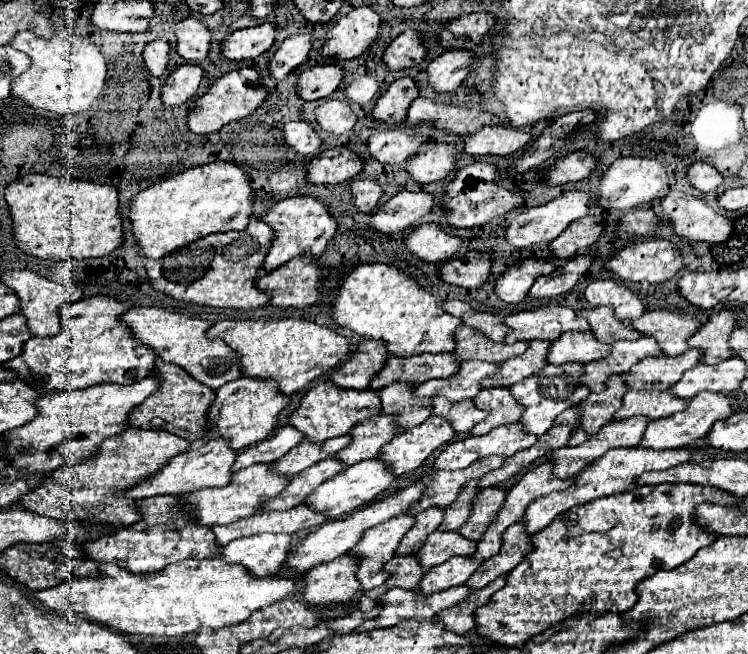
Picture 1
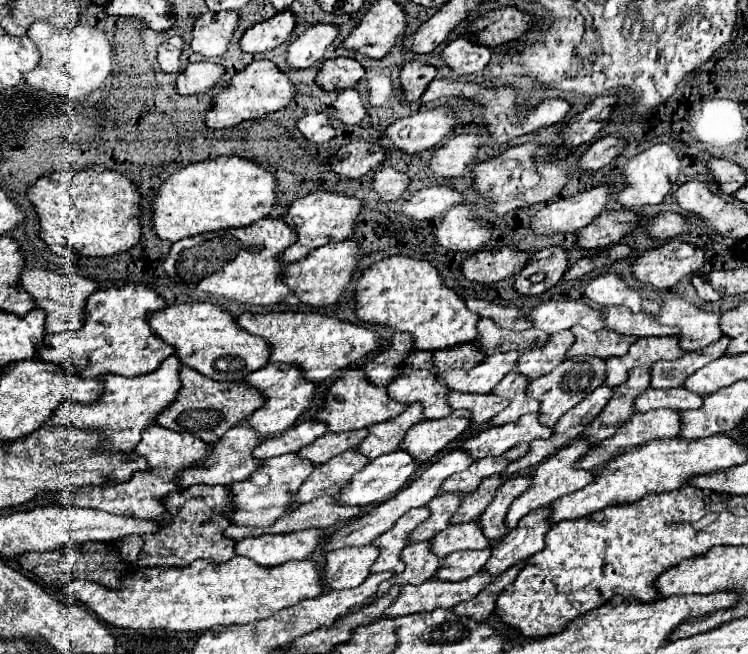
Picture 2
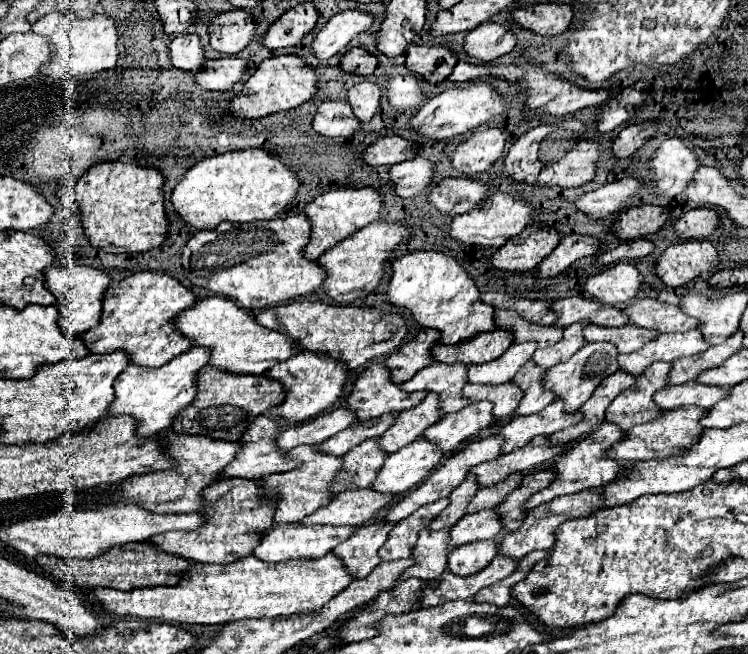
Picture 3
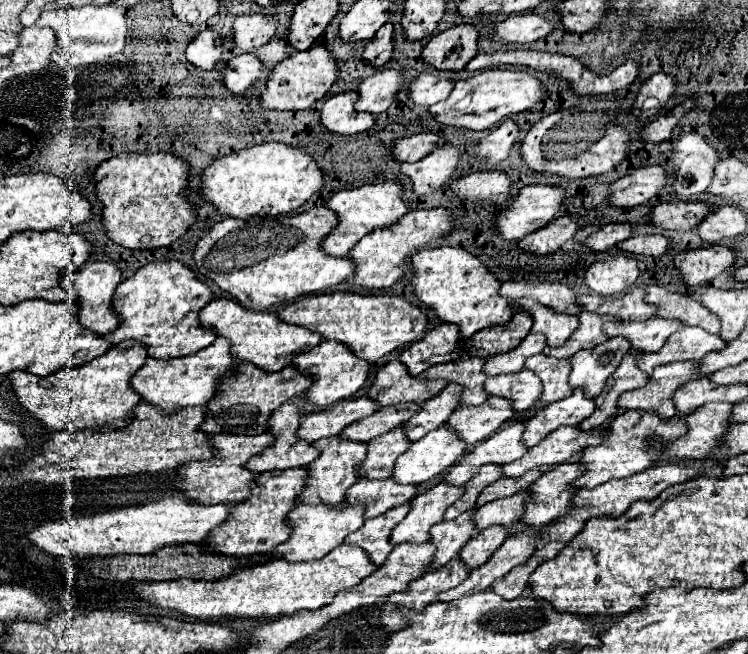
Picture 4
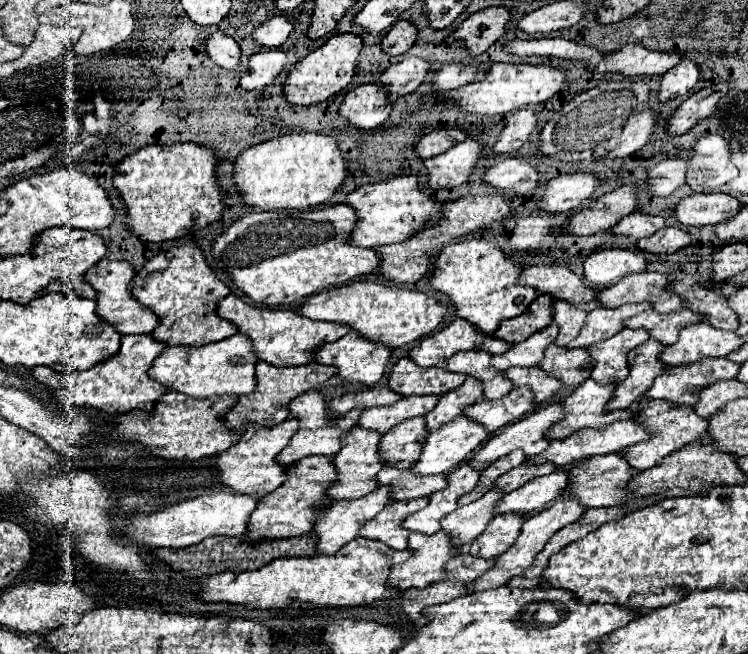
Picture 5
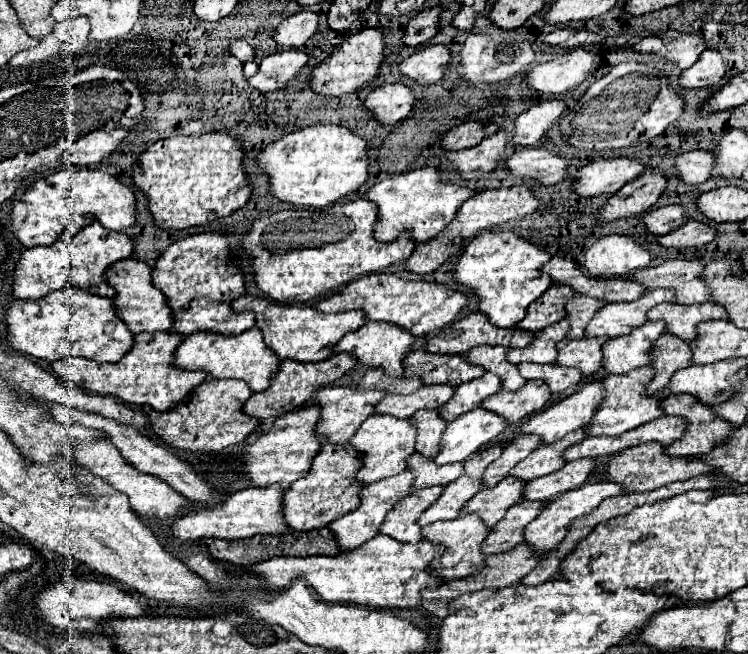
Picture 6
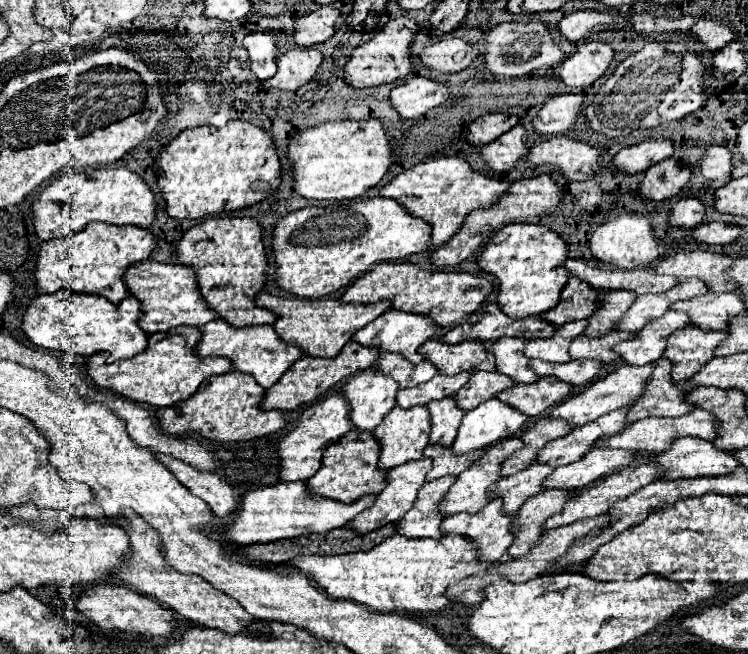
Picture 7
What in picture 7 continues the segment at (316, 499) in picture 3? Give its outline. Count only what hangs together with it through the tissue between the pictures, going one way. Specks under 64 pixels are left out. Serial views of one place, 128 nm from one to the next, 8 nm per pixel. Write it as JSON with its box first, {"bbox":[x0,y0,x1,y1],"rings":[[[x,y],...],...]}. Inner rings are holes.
{"bbox":[374,406,430,468],"rings":[[[396,406],[374,432],[384,440],[384,452],[380,452],[380,464],[384,468],[418,460],[430,442],[430,412],[426,406],[412,406],[408,410]]]}

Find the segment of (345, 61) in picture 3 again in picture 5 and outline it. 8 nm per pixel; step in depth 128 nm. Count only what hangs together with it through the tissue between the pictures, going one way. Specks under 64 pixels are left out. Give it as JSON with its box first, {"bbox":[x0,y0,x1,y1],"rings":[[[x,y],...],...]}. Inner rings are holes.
{"bbox":[382,20,418,56],"rings":[[[398,20],[390,28],[390,32],[384,36],[382,48],[384,48],[384,52],[388,52],[392,56],[404,54],[414,46],[416,36],[418,36],[418,28],[412,20]]]}

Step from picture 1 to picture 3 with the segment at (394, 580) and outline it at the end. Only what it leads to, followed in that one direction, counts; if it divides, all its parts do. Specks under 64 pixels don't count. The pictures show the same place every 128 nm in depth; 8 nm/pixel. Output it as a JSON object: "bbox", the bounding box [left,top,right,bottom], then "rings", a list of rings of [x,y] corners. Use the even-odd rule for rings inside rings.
{"bbox":[408,528,450,580],"rings":[[[424,528],[420,532],[420,544],[416,544],[412,556],[416,556],[416,566],[408,568],[408,576],[422,578],[422,580],[434,580],[440,578],[448,564],[450,554],[450,528],[444,530],[430,530]]]}

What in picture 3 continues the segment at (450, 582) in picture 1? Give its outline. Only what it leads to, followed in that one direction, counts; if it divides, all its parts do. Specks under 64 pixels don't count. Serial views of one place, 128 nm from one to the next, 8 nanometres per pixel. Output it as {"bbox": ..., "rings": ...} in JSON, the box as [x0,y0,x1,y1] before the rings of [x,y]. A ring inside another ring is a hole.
{"bbox":[448,540,498,576],"rings":[[[478,540],[458,546],[448,556],[448,570],[456,576],[472,576],[486,568],[490,560],[498,554],[494,540]]]}

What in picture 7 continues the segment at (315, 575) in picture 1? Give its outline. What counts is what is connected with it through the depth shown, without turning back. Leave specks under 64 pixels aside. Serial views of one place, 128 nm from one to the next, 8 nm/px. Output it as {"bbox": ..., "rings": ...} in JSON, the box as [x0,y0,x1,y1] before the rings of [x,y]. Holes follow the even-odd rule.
{"bbox":[400,476,456,538],"rings":[[[444,476],[432,482],[426,482],[420,488],[416,504],[404,514],[400,524],[400,534],[408,538],[440,538],[440,524],[446,518],[440,512],[440,502],[444,500],[448,488],[456,482],[452,476]]]}

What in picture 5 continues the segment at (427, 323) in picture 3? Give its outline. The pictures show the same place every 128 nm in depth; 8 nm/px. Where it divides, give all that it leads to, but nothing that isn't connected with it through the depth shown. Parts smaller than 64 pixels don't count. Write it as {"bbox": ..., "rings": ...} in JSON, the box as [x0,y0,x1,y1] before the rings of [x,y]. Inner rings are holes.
{"bbox":[432,240,538,334],"rings":[[[466,240],[440,250],[432,286],[450,296],[458,316],[470,320],[480,332],[494,334],[502,320],[520,316],[538,296],[536,288],[518,284],[522,272],[524,266],[516,264],[512,256],[504,254],[498,246],[474,246],[474,240]]]}

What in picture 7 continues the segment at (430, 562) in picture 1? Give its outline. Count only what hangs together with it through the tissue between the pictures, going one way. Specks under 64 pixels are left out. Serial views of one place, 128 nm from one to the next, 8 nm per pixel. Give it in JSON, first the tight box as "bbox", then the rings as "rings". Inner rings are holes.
{"bbox":[544,448,636,490],"rings":[[[594,448],[584,458],[558,466],[552,476],[544,480],[546,488],[566,488],[566,490],[580,490],[594,480],[606,476],[608,472],[618,472],[634,462],[636,452],[630,450],[614,450],[614,448]]]}

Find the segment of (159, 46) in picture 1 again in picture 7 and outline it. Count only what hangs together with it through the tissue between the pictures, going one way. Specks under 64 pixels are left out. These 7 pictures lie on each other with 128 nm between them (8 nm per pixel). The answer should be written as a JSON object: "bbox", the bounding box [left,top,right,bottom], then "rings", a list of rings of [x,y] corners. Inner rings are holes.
{"bbox":[244,32,278,80],"rings":[[[250,32],[244,38],[244,46],[248,48],[250,54],[250,68],[260,80],[268,80],[278,72],[276,66],[276,56],[278,56],[278,46],[276,38],[270,32]]]}

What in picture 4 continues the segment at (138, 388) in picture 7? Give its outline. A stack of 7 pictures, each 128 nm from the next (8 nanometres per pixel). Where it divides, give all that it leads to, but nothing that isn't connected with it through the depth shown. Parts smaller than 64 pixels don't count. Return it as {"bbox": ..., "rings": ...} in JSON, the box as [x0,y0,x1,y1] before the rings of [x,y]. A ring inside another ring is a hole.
{"bbox":[10,340,148,430],"rings":[[[124,340],[112,346],[104,356],[80,368],[62,368],[52,376],[36,376],[32,372],[16,370],[10,374],[12,388],[20,404],[36,416],[48,430],[86,430],[104,424],[116,426],[116,422],[134,416],[134,408],[140,404],[140,394],[130,386],[130,378],[144,366],[148,358],[146,346],[138,340]]]}

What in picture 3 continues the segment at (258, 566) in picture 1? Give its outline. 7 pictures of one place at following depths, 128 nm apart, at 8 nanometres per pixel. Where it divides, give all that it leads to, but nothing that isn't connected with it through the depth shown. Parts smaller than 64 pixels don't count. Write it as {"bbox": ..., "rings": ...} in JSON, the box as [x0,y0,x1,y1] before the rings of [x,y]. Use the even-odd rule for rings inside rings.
{"bbox":[256,522,358,562],"rings":[[[290,522],[290,524],[276,524],[268,536],[260,542],[256,548],[256,554],[262,562],[288,562],[288,560],[298,560],[298,558],[322,558],[328,552],[332,552],[340,542],[350,538],[358,528],[356,526],[328,526],[328,524],[312,524],[304,526],[302,522]]]}

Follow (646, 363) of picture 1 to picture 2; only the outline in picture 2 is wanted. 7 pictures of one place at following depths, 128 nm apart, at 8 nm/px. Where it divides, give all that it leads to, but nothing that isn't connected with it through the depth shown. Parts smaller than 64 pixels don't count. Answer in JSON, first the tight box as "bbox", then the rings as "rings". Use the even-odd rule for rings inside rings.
{"bbox":[652,336,732,388],"rings":[[[722,336],[716,344],[696,350],[696,352],[686,352],[674,362],[664,362],[664,364],[654,364],[652,366],[652,388],[676,388],[682,386],[684,380],[706,366],[708,362],[722,358],[728,344],[732,342],[730,336]]]}

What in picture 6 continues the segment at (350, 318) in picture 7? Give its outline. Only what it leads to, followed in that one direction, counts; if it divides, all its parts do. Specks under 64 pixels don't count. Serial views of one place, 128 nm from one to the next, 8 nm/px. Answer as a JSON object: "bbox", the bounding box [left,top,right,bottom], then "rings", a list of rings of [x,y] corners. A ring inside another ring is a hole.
{"bbox":[232,294,366,362],"rings":[[[244,294],[232,302],[232,308],[236,312],[250,310],[256,314],[256,326],[260,326],[264,334],[264,342],[284,360],[292,358],[298,362],[320,362],[334,354],[336,342],[342,340],[348,332],[358,330],[366,324],[364,312],[352,310],[352,312],[340,312],[340,314],[322,314],[318,308],[310,304],[278,304],[270,302],[268,298],[256,298],[250,294]]]}

